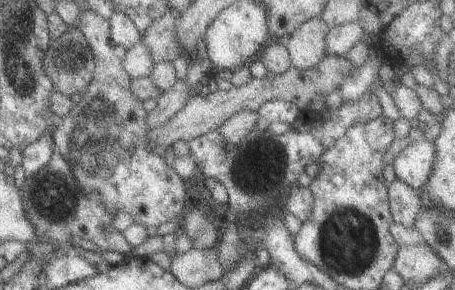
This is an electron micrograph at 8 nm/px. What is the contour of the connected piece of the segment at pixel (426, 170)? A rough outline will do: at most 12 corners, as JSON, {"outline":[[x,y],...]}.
{"outline":[[412,140],[392,161],[395,178],[421,191],[435,162],[431,141]]}

